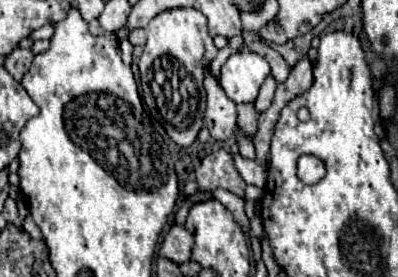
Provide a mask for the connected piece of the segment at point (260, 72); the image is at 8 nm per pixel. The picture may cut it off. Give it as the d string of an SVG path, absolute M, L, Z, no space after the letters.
M239 51L221 67L219 85L235 103L251 103L257 99L259 87L269 71L269 63L261 55Z

